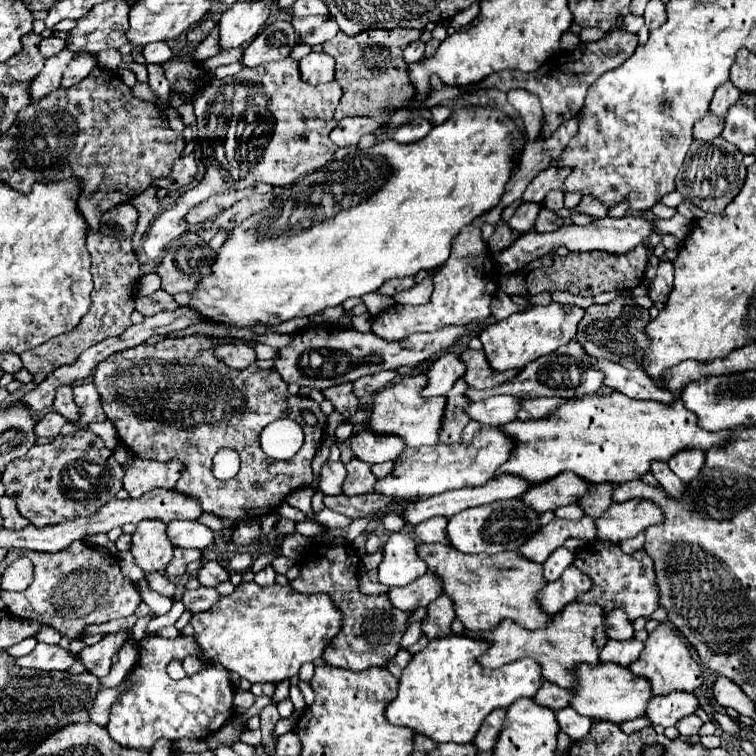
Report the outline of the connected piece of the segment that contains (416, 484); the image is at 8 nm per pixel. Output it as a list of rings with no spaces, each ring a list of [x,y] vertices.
[[[481,427],[473,445],[433,445],[419,449],[405,449],[393,463],[391,475],[377,481],[375,493],[389,495],[397,499],[413,499],[413,497],[431,497],[443,491],[461,489],[465,485],[475,487],[487,483],[493,473],[505,463],[513,449],[513,441],[503,435],[497,427]]]

